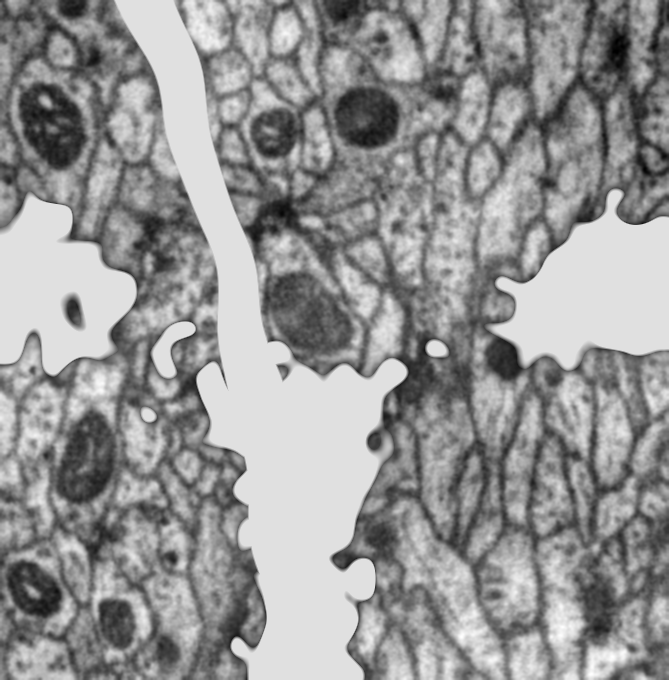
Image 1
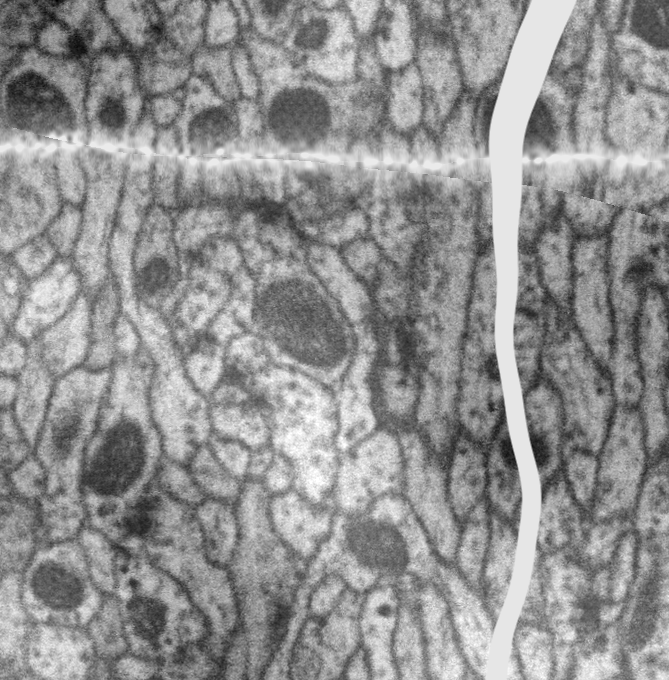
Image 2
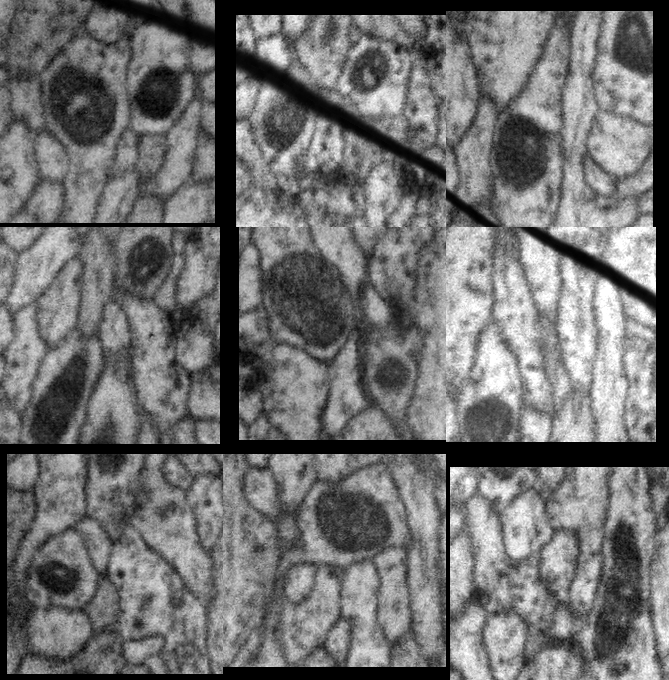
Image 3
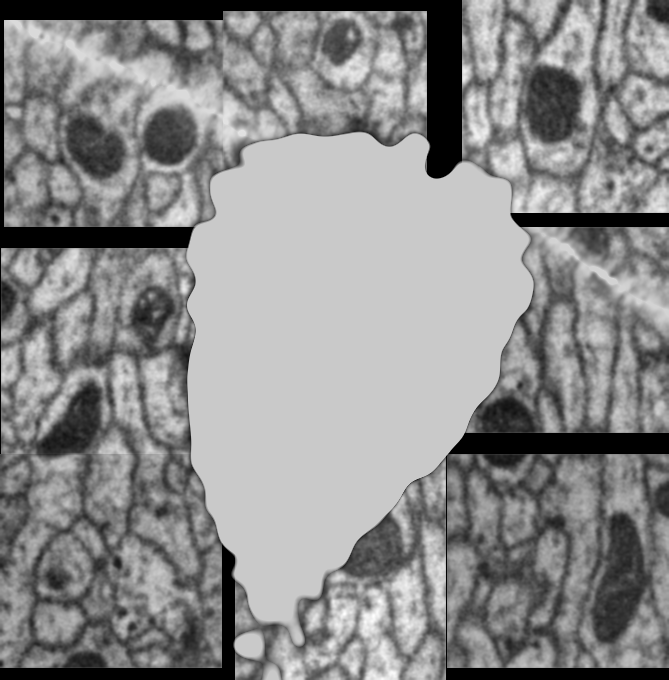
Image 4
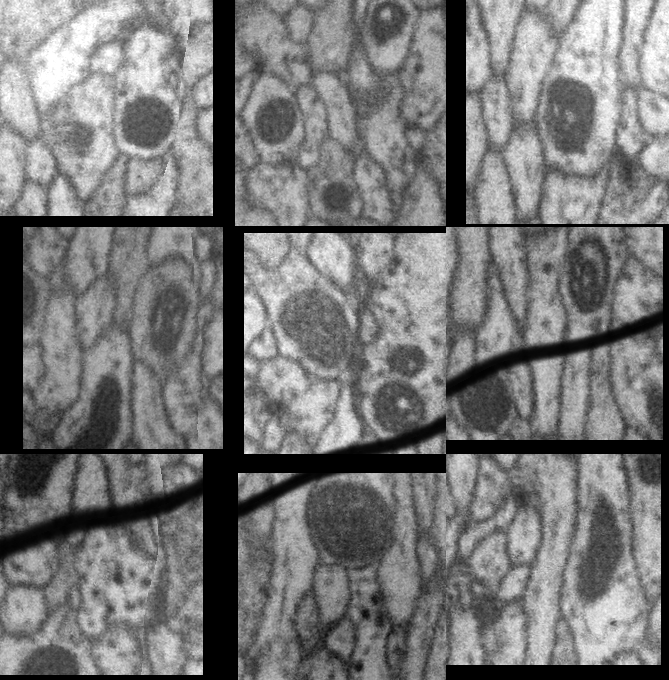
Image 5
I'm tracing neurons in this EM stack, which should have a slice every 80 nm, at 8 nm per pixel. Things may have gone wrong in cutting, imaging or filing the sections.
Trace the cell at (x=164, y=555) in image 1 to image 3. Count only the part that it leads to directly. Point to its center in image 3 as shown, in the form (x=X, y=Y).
(x=206, y=495)

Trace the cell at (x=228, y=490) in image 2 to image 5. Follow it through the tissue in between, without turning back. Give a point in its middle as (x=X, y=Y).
(x=208, y=429)

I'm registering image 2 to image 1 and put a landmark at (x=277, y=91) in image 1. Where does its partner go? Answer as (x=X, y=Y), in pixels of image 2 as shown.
(x=212, y=91)

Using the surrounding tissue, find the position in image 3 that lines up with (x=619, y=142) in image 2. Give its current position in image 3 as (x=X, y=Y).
(x=603, y=165)

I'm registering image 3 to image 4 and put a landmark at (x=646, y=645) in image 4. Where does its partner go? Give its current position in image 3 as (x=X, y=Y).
(x=644, y=661)

